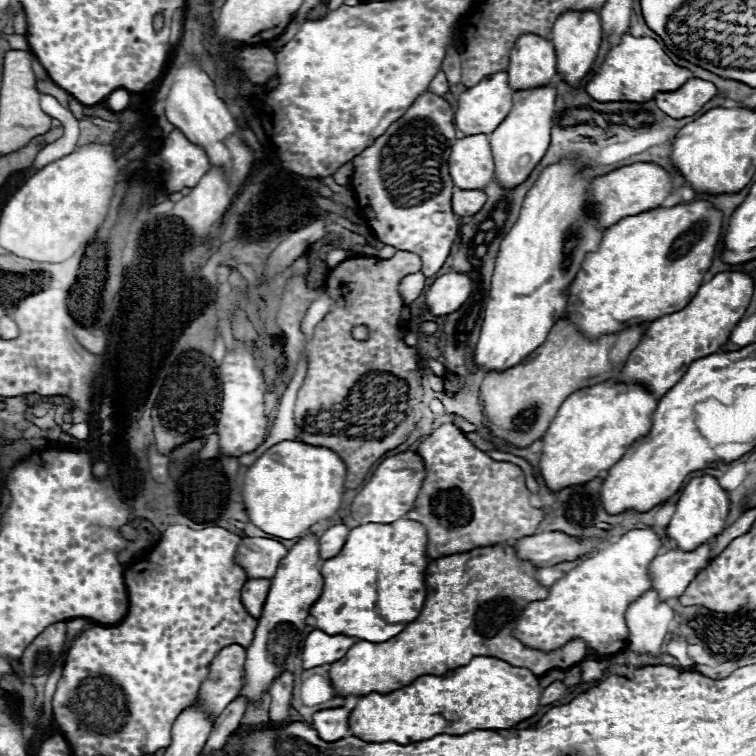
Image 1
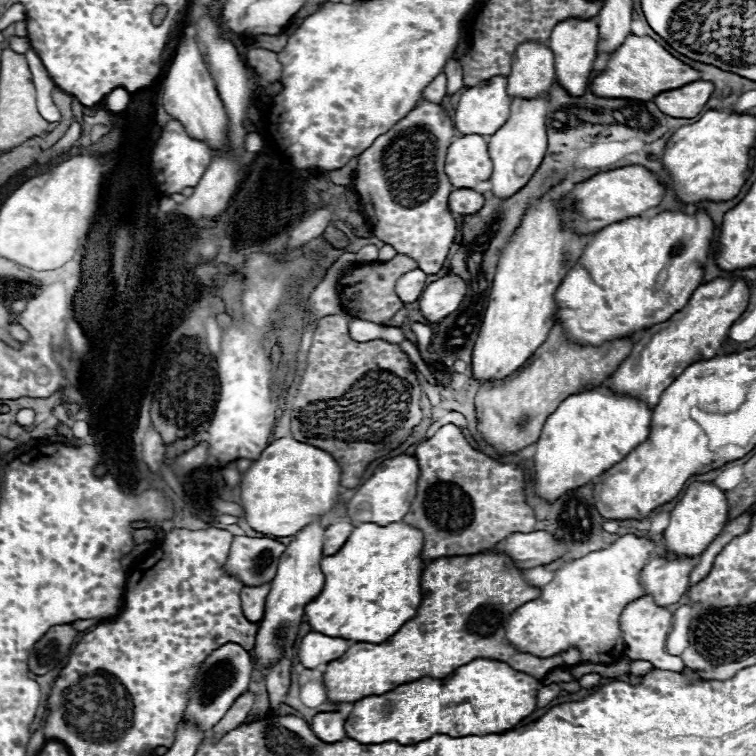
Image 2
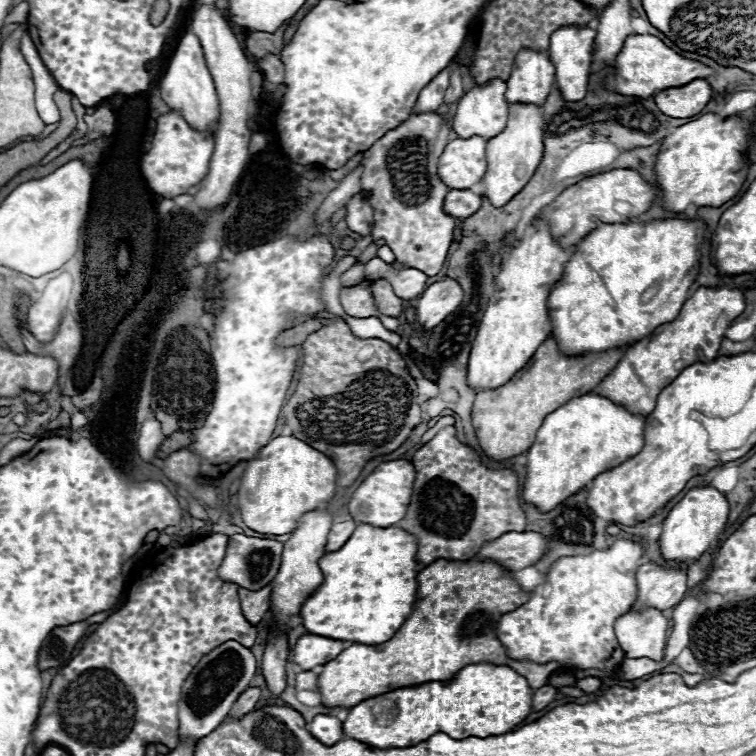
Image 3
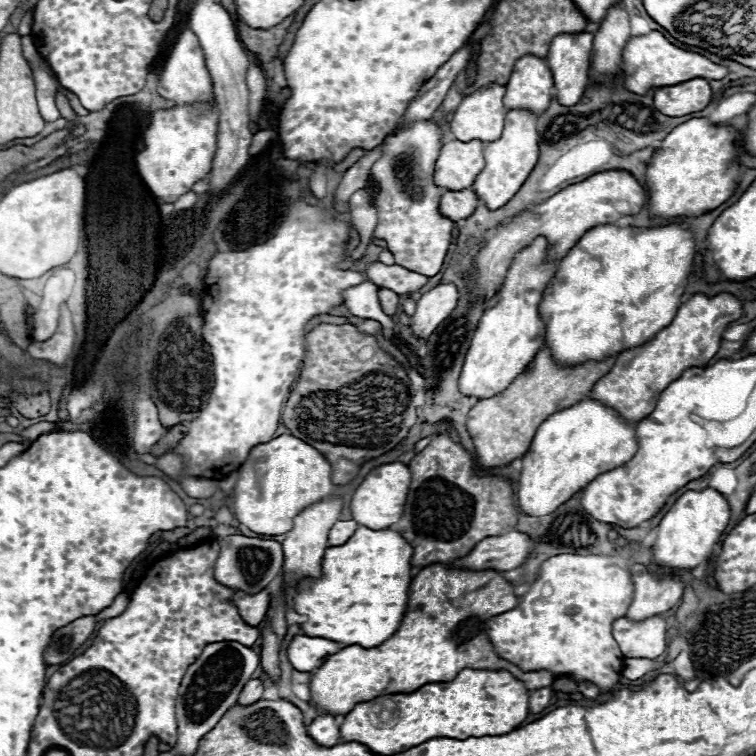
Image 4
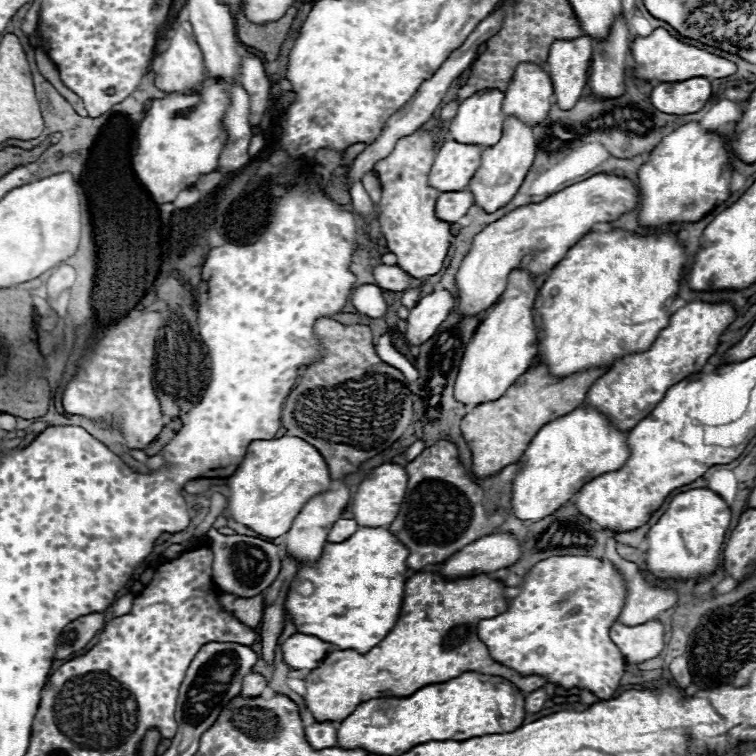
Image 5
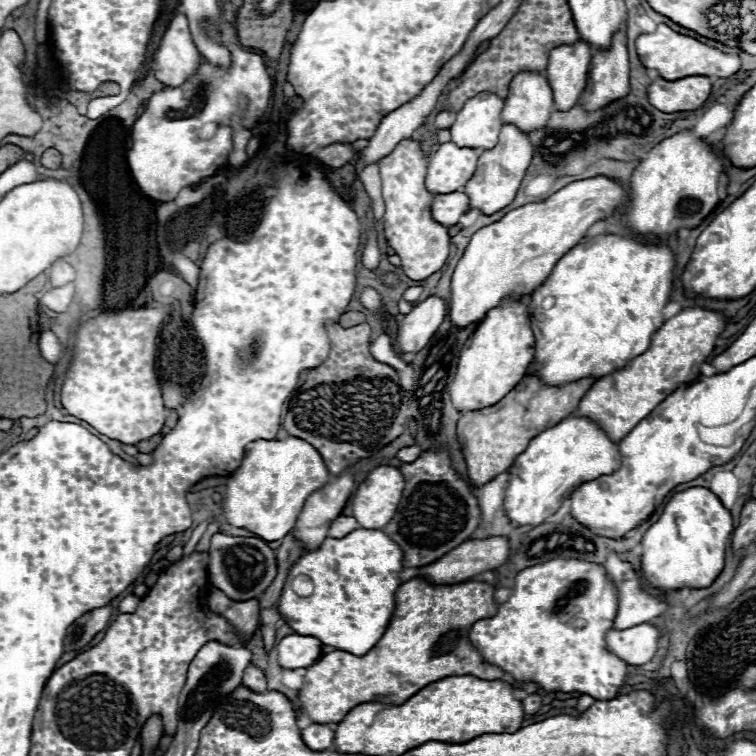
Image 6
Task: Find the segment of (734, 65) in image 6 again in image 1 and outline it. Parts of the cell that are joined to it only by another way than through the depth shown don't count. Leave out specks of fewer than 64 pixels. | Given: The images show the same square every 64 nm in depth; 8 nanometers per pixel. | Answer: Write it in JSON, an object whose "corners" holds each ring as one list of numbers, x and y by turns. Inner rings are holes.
{"corners":[[626,34,622,36,622,42,608,52,600,72,586,84,586,92,598,102,648,102,656,92,676,90,690,78,694,78,694,74,674,64,674,60,656,40,648,36,636,38]]}

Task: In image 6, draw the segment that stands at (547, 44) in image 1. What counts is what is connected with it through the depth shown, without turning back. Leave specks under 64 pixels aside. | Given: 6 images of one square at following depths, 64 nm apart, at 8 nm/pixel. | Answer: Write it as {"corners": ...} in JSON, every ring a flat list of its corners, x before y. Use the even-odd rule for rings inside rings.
{"corners":[[520,72,520,74,514,76,514,80,510,84,508,98,504,100,502,122,504,124,514,124,524,134,530,134,530,132,546,128,548,120,550,120,550,114,554,110,556,108,554,108,554,102,552,102,552,90,550,90,546,78,540,72]]}

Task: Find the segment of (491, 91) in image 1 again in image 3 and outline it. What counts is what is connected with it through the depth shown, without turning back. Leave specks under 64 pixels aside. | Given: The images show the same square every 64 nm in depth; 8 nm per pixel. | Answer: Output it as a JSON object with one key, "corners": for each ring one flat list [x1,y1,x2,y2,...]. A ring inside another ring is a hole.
{"corners":[[490,80,484,86,468,90,456,108,452,128,460,138,494,138,498,136,508,118,508,102,504,100,506,82]]}

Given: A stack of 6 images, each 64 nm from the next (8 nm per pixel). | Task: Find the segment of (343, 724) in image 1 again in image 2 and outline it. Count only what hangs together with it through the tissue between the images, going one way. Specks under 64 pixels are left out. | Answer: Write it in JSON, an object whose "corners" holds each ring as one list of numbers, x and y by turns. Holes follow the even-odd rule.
{"corners":[[320,712,312,720,312,732,322,742,338,742,346,736,344,718,338,712]]}

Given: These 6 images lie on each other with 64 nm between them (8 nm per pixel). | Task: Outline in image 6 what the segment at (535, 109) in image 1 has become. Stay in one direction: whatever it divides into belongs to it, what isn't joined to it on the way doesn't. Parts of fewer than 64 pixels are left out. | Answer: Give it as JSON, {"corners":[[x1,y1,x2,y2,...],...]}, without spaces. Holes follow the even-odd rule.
{"corners":[[504,124,500,130,498,144,480,156,474,176,462,188,462,192,468,194,470,198,470,210,478,210,484,216,492,216,504,206,508,206,520,188,526,168,530,166,530,160,532,160,532,144,528,140,528,134,522,134,512,124]]}

